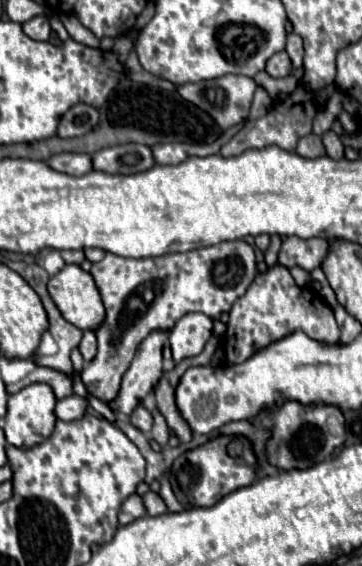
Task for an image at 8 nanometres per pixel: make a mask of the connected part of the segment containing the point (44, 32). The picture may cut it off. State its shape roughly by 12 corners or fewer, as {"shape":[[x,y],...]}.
{"shape":[[45,16],[23,24],[23,32],[33,40],[47,40],[51,26]]}

